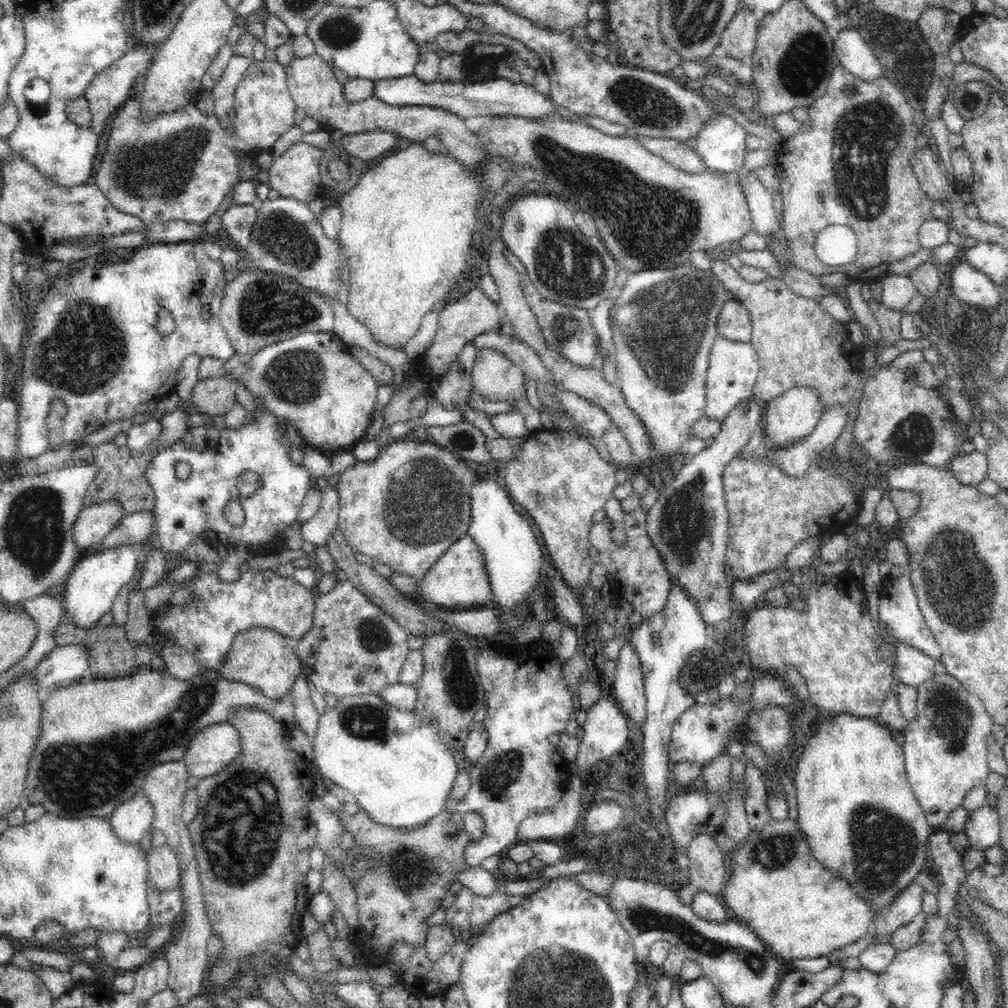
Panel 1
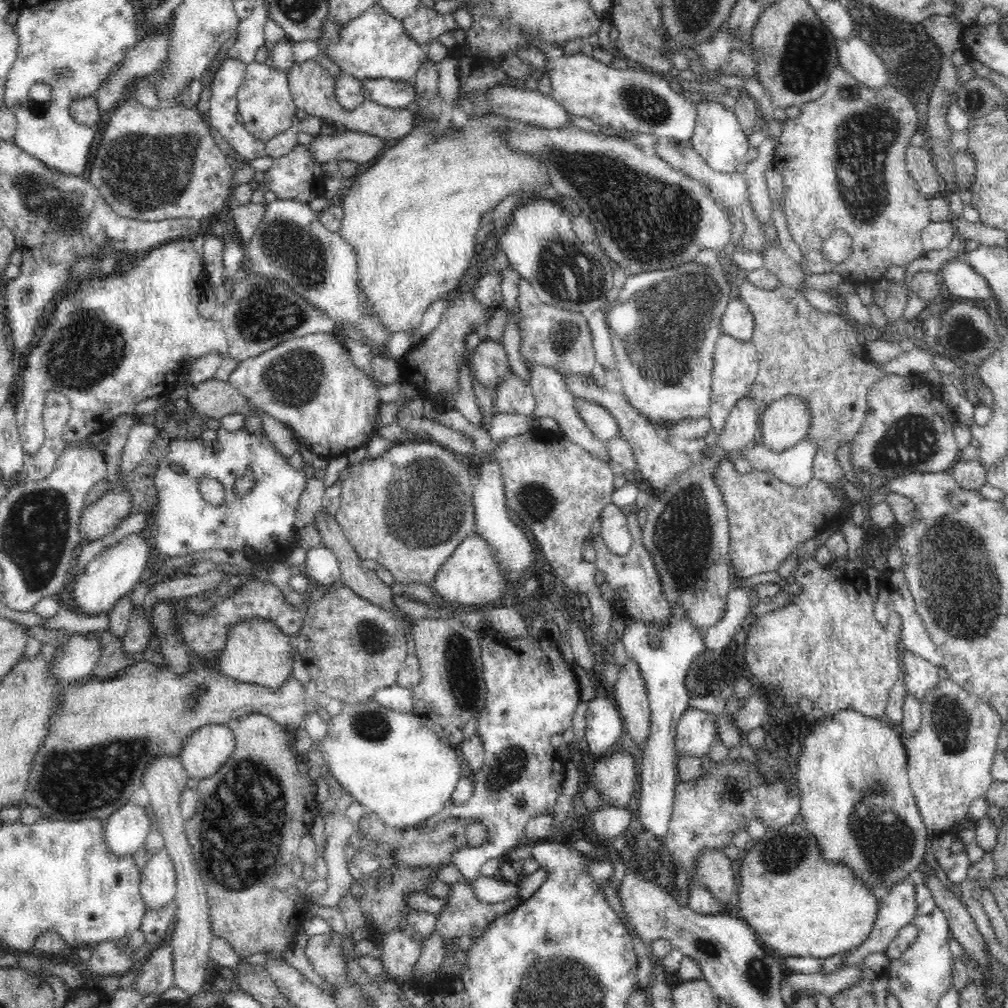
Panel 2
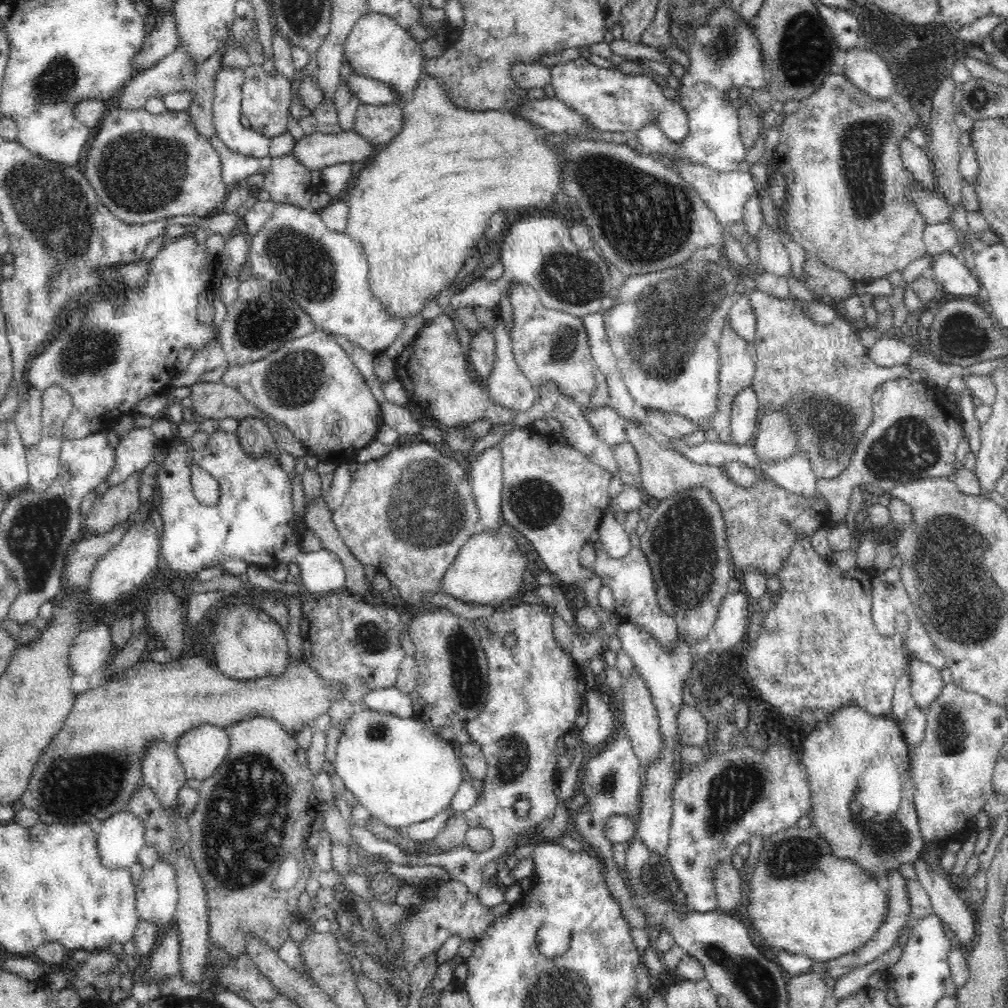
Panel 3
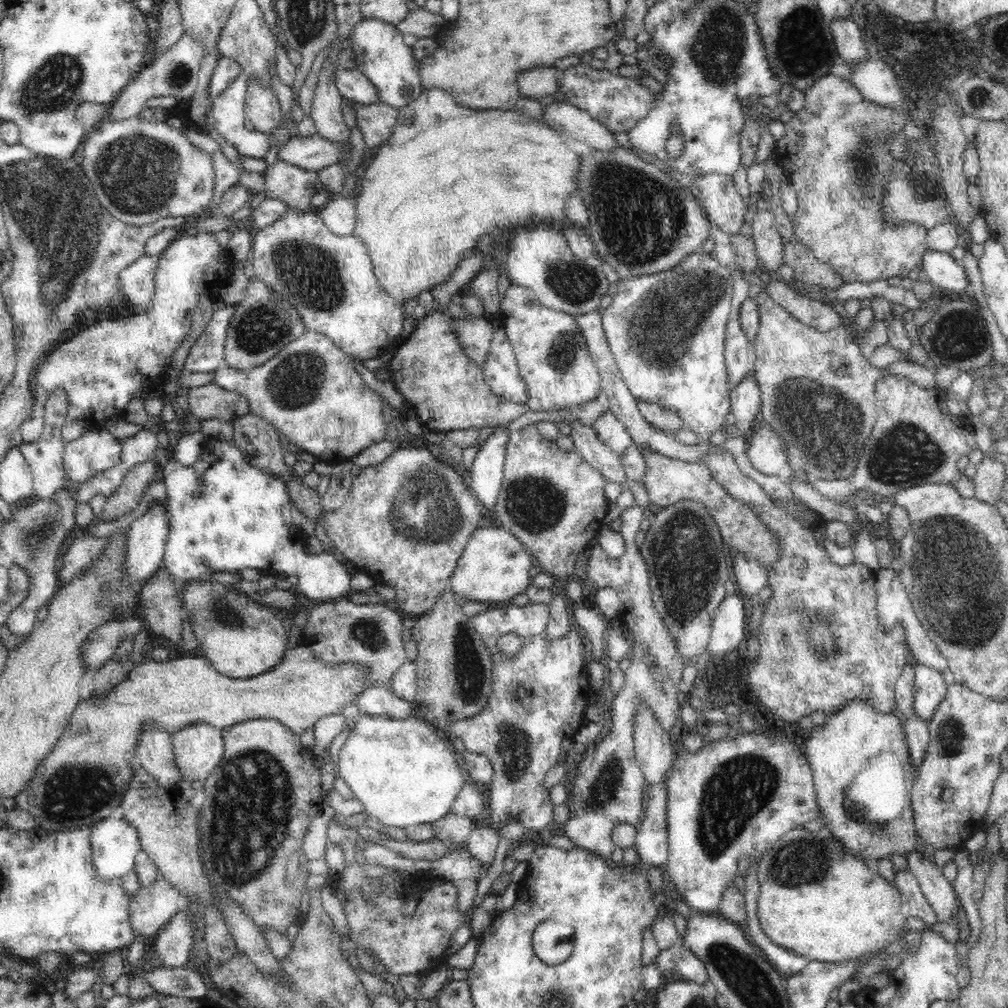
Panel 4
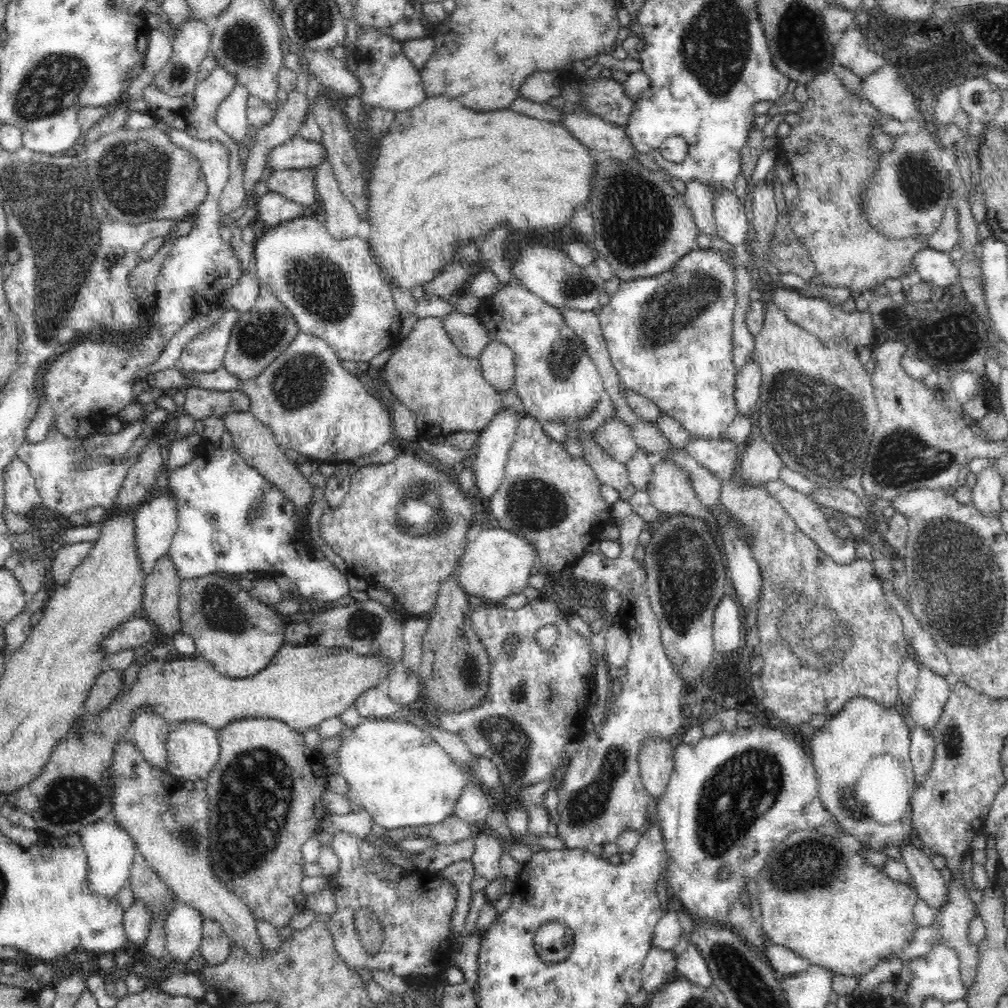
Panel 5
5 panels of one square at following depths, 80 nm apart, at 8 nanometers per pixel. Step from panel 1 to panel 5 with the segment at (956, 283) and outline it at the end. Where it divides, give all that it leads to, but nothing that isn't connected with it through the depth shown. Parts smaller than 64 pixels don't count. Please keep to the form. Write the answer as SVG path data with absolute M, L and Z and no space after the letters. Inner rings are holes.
M928 247L916 254L913 275L915 279L945 288L959 282L955 265L948 253Z

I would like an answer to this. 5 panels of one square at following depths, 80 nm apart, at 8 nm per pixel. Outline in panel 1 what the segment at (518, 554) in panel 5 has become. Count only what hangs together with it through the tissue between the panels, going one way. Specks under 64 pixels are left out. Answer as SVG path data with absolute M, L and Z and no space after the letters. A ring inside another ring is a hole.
M466 534L457 539L429 567L429 570L422 575L420 596L426 602L434 602L446 608L485 605L490 600L488 573L485 572L484 560L481 560L481 554L477 550L476 542L472 541L472 537Z

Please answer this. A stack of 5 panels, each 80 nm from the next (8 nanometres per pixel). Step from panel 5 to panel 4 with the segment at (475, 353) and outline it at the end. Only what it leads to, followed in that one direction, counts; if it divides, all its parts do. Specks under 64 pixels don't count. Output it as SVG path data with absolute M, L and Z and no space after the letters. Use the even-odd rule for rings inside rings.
M469 315L465 319L452 318L451 329L465 354L476 366L483 368L493 339L494 329L491 321L485 316L476 318Z

